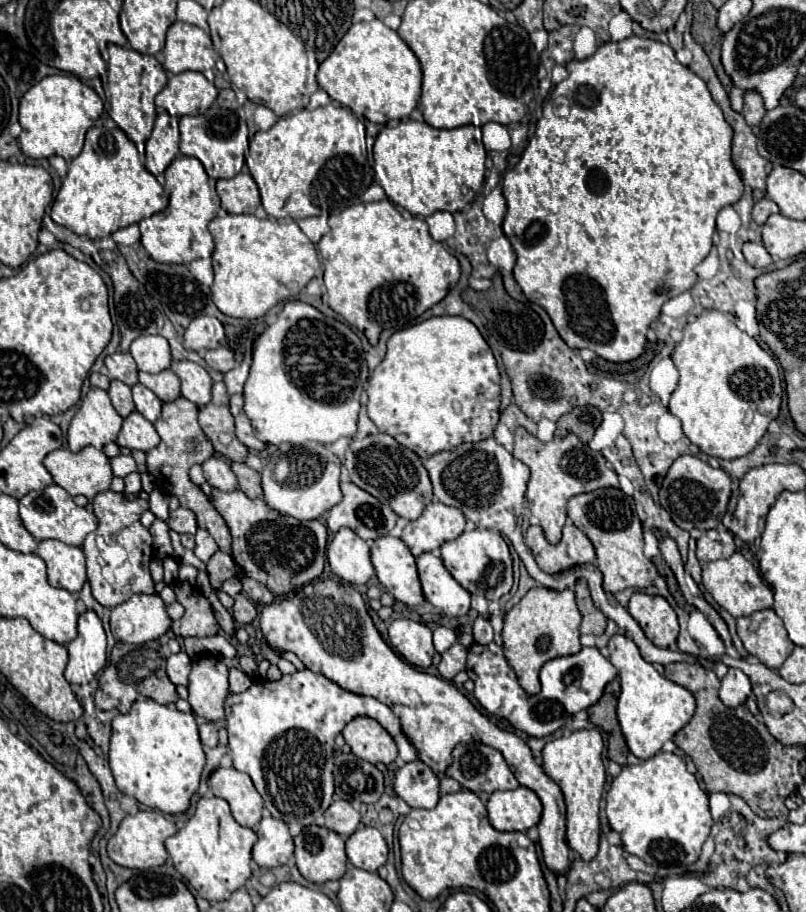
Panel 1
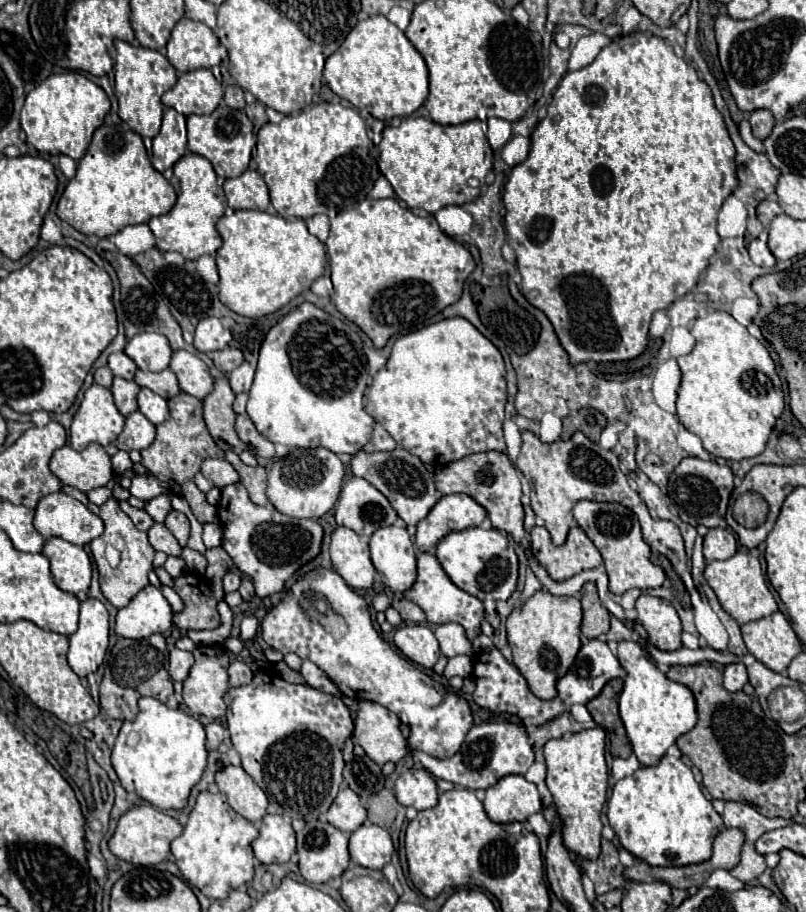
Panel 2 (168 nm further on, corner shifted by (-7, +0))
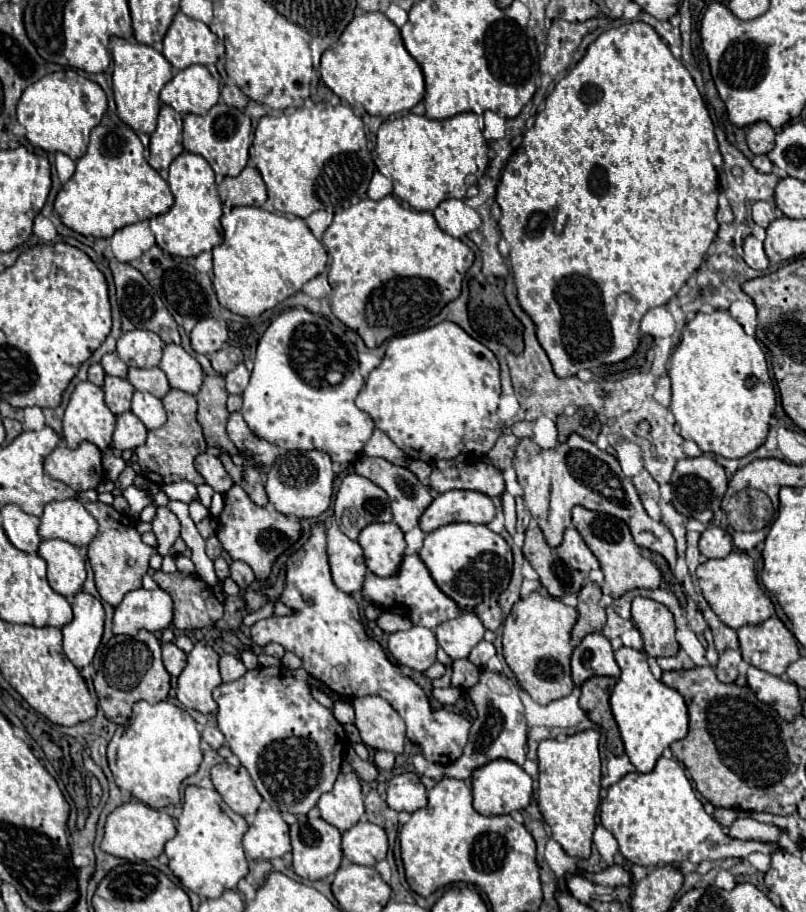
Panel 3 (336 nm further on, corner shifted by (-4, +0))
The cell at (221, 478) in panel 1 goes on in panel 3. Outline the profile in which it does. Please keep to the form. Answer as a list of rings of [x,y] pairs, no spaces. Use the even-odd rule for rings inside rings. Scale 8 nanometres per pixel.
[[[201,453],[195,457],[195,467],[197,471],[203,475],[203,479],[217,491],[217,493],[225,493],[231,485],[233,485],[233,479],[229,477],[229,473],[225,471],[223,463],[209,455],[209,453]]]

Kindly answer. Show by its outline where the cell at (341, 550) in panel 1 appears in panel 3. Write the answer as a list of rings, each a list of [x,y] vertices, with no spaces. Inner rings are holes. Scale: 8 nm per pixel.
[[[333,521],[327,527],[327,553],[335,585],[345,593],[361,591],[367,573],[363,549],[357,541],[347,539]]]

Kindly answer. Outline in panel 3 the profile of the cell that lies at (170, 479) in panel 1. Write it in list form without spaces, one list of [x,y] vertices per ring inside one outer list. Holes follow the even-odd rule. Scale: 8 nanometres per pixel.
[[[171,389],[163,397],[163,405],[167,411],[167,423],[159,429],[149,431],[147,441],[135,449],[135,455],[139,457],[141,475],[149,479],[151,483],[203,483],[203,477],[195,469],[195,457],[207,451],[207,443],[203,439],[203,431],[197,423],[197,399],[189,393]]]

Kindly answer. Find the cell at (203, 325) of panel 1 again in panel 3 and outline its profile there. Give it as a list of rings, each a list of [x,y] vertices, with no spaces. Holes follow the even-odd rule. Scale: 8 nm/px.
[[[203,319],[191,331],[191,347],[195,353],[215,353],[227,341],[227,327],[221,319]]]

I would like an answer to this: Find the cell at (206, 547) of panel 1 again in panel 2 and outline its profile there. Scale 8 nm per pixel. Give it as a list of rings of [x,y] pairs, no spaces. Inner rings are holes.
[[[206,523],[206,525],[204,525],[204,535],[202,535],[202,539],[204,539],[204,545],[206,545],[208,549],[218,547],[218,545],[222,543],[222,527],[220,527],[218,523]]]

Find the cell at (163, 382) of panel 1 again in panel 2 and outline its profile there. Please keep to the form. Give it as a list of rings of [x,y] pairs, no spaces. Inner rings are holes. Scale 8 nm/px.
[[[138,369],[136,375],[134,375],[134,381],[140,387],[146,387],[146,389],[158,393],[164,399],[170,399],[170,397],[180,393],[178,379],[170,369],[164,369],[164,371],[158,371],[158,373],[150,373],[150,371],[140,371]]]

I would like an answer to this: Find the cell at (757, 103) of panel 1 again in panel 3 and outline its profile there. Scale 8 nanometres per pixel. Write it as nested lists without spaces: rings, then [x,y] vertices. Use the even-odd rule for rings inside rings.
[[[755,121],[747,127],[747,145],[755,155],[765,155],[775,145],[775,131],[767,121]]]

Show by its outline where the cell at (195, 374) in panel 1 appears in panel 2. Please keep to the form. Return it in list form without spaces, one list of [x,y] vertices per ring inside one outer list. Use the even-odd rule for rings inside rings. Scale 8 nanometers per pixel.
[[[174,351],[170,359],[170,369],[174,371],[178,385],[184,393],[194,395],[198,399],[204,399],[212,391],[214,379],[210,377],[210,371],[202,359],[188,351]]]

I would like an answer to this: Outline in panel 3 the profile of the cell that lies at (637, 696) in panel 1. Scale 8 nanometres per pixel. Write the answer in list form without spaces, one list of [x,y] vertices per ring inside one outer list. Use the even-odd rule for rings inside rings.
[[[621,647],[615,651],[615,661],[621,667],[621,677],[611,691],[611,709],[625,743],[625,753],[639,773],[649,773],[663,749],[687,735],[687,705],[673,687],[653,677],[641,651]]]

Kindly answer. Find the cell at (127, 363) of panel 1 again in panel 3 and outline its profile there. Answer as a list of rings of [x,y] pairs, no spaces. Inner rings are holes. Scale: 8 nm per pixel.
[[[107,353],[107,355],[103,355],[101,365],[103,365],[103,369],[105,369],[105,373],[107,373],[107,375],[127,377],[129,367],[127,367],[127,363],[125,363],[125,361],[121,361],[121,359],[119,359],[119,355],[117,355],[117,353]]]

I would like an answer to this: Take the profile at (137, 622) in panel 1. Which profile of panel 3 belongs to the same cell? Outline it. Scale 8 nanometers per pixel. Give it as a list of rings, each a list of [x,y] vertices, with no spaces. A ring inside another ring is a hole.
[[[135,589],[125,595],[113,615],[113,633],[137,635],[141,629],[151,633],[163,631],[171,625],[173,601],[163,589],[147,591]]]

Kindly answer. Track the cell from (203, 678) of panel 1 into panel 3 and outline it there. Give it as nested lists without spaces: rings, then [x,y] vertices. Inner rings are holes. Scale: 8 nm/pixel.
[[[205,639],[197,641],[193,651],[187,653],[187,667],[179,675],[177,699],[187,709],[197,709],[203,715],[215,713],[217,703],[211,697],[213,689],[221,685],[219,653]]]

